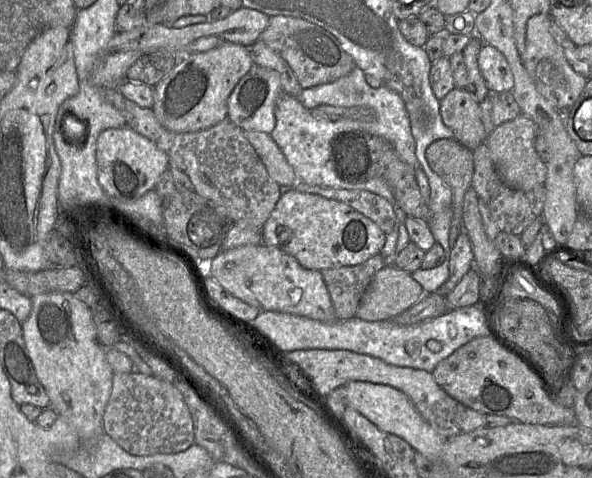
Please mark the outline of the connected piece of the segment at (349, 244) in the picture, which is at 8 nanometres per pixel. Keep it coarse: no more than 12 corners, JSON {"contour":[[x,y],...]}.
{"contour":[[290,189],[261,241],[312,270],[358,265],[386,234],[350,206]]}

